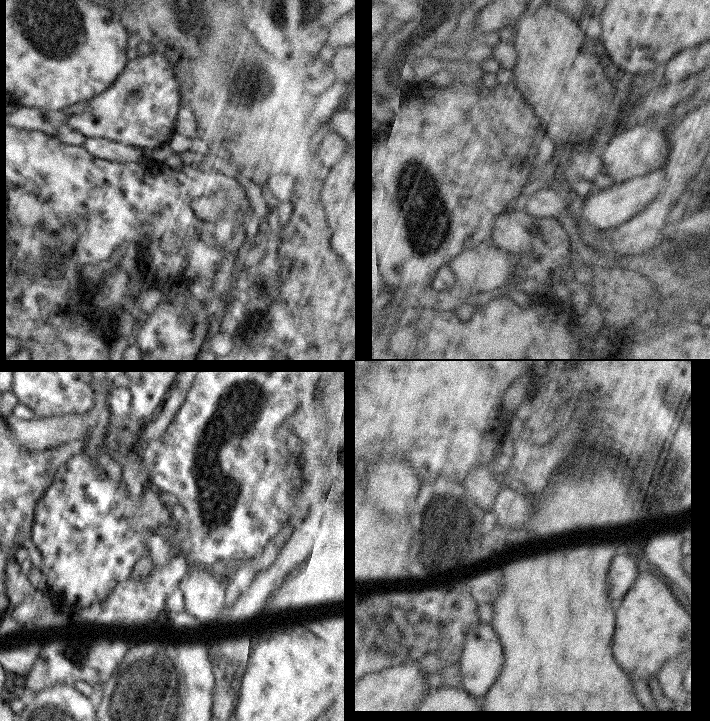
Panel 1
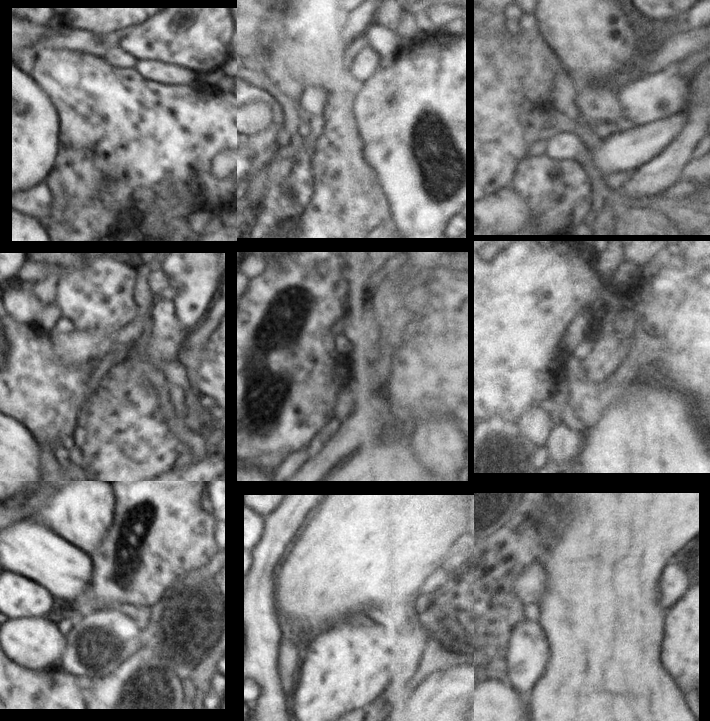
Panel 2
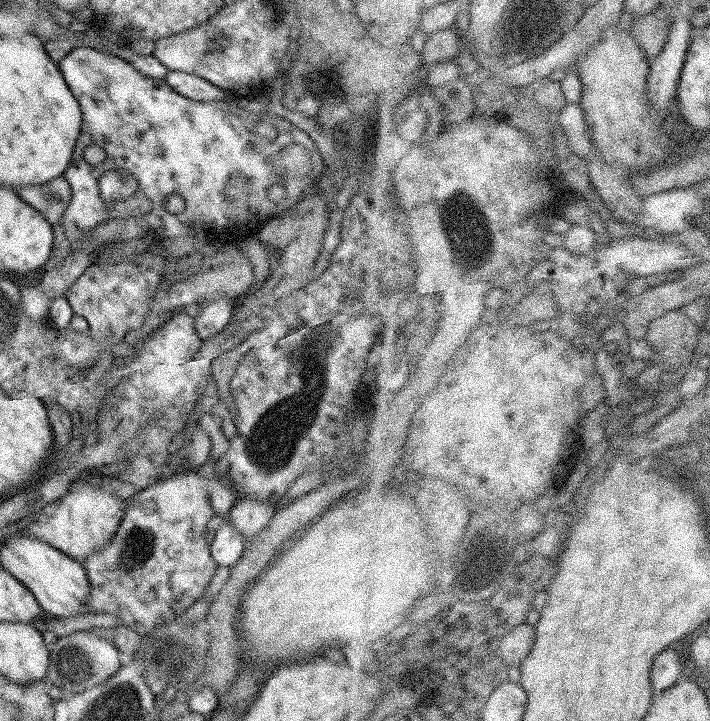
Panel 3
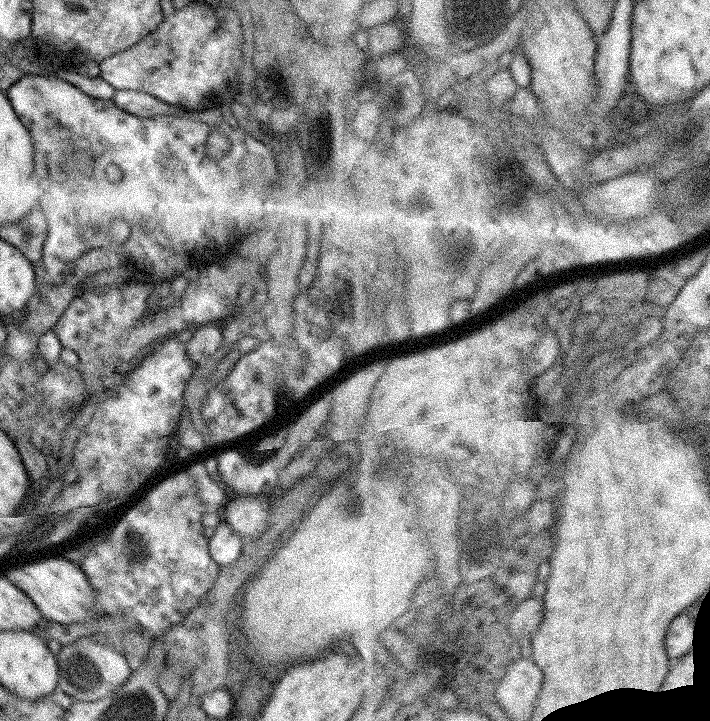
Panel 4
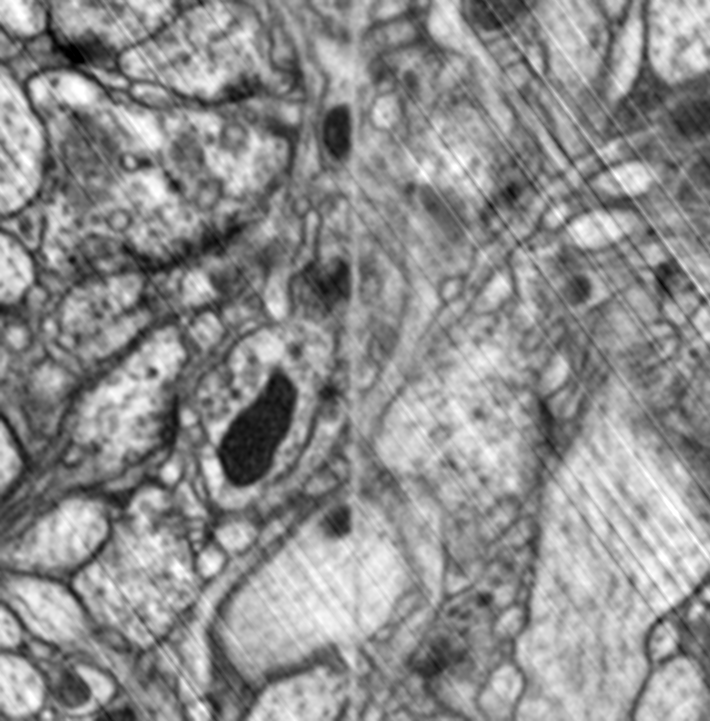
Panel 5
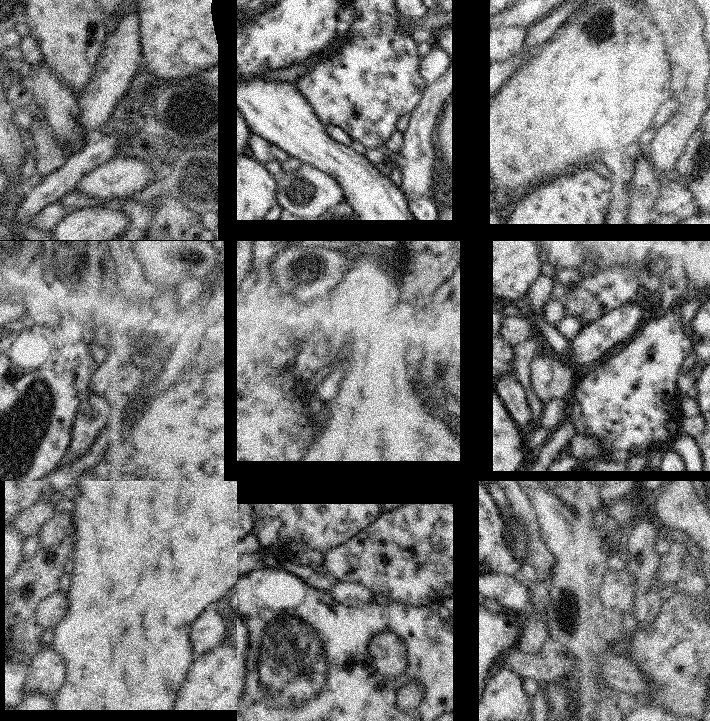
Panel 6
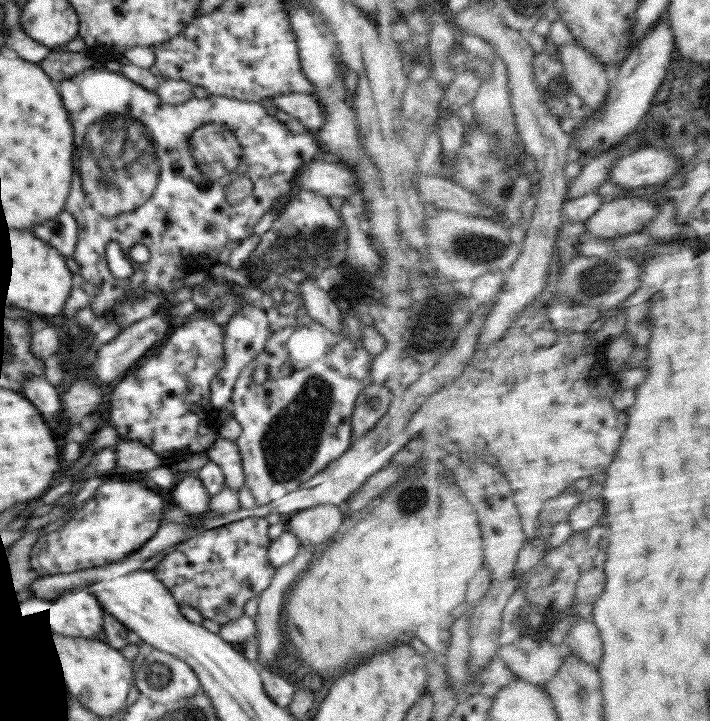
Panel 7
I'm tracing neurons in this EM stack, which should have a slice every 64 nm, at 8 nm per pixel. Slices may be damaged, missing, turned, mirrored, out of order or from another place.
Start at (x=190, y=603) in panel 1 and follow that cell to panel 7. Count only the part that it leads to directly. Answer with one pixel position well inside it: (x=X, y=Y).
(x=315, y=527)

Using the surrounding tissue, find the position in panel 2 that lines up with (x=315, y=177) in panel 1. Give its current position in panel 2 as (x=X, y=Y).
(x=348, y=90)

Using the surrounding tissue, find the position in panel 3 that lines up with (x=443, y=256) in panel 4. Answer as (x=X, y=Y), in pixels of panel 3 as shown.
(x=458, y=253)

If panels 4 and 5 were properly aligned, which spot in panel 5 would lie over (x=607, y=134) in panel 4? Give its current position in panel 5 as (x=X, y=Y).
(x=621, y=120)

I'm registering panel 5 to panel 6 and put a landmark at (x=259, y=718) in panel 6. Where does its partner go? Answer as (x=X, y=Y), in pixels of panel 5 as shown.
(x=55, y=213)

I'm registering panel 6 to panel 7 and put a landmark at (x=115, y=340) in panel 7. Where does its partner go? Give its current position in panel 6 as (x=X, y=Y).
(x=579, y=329)

